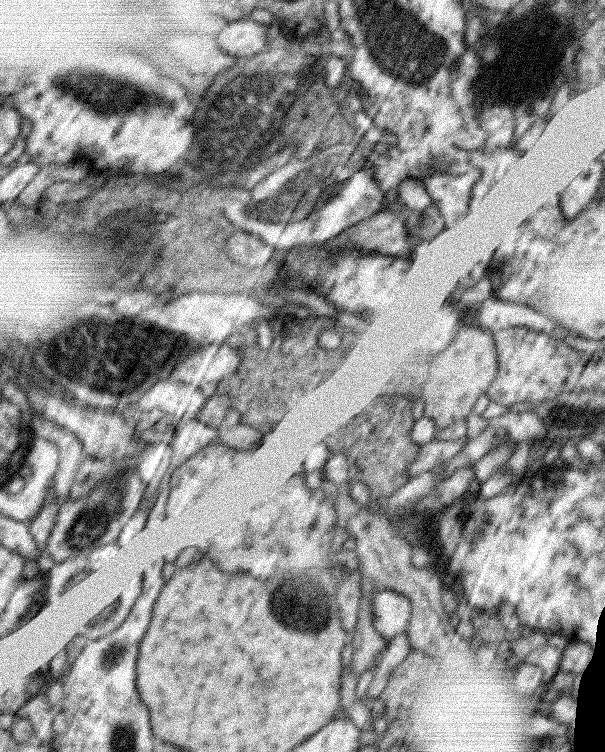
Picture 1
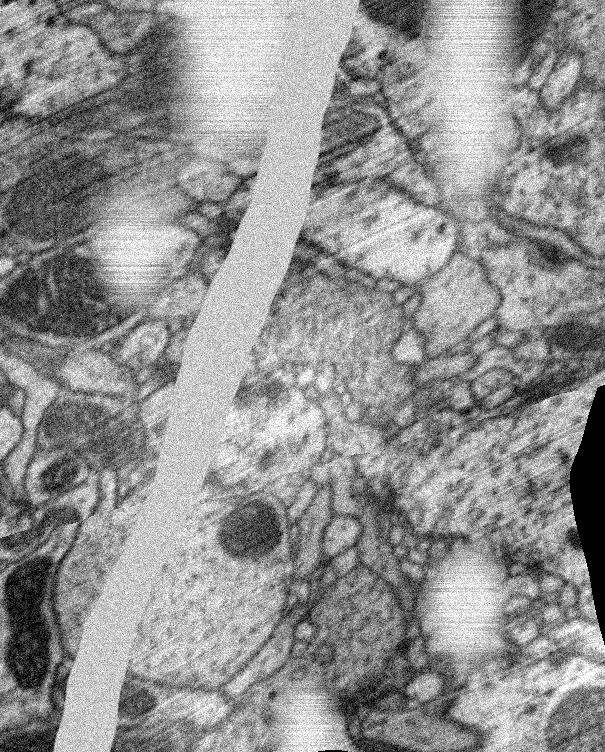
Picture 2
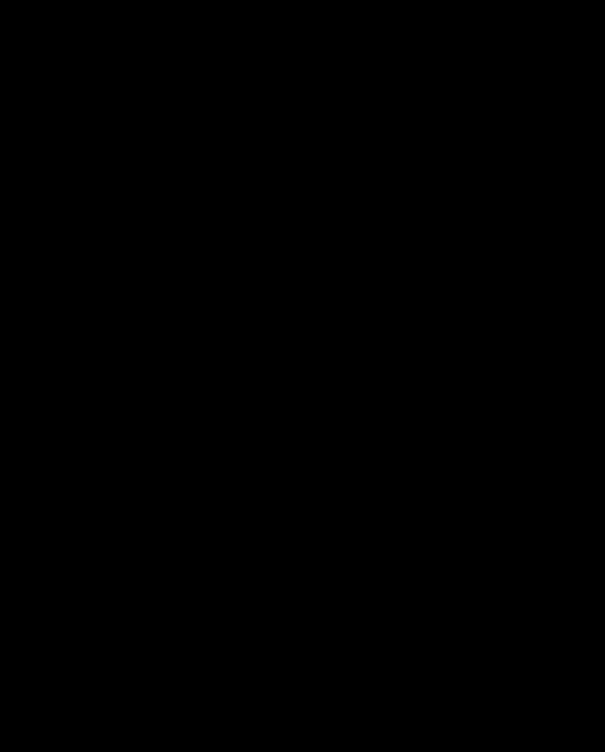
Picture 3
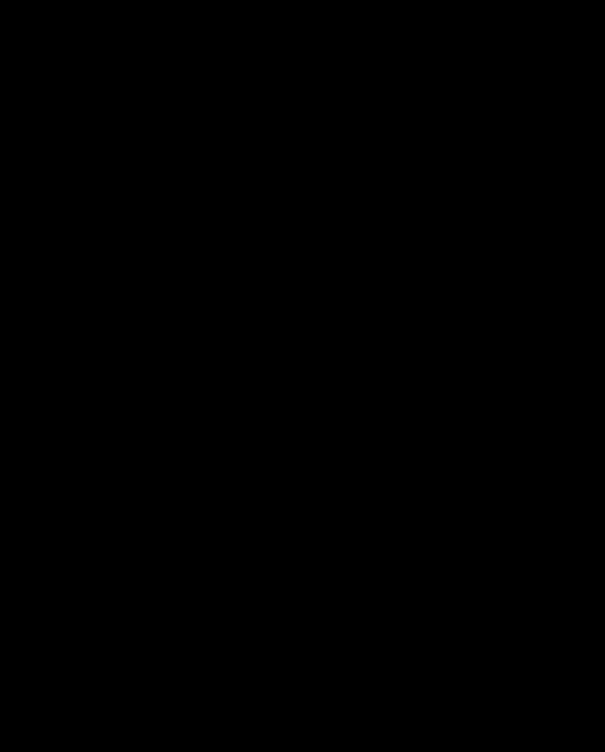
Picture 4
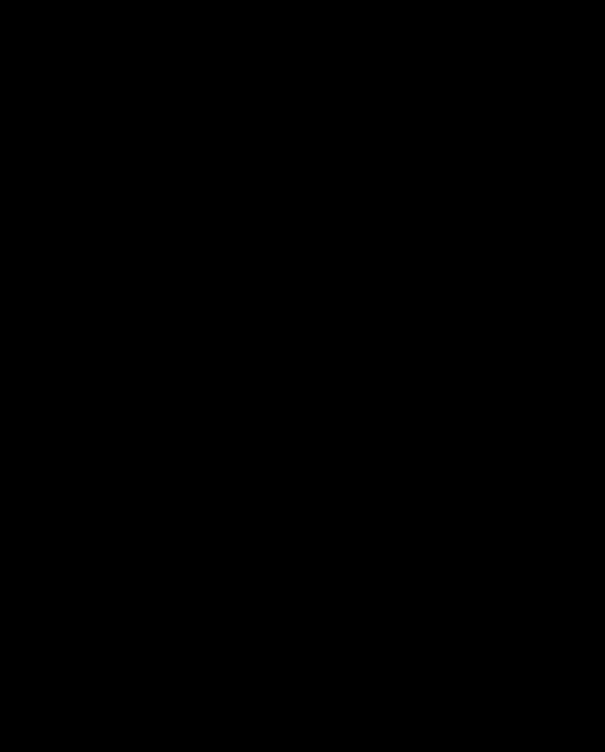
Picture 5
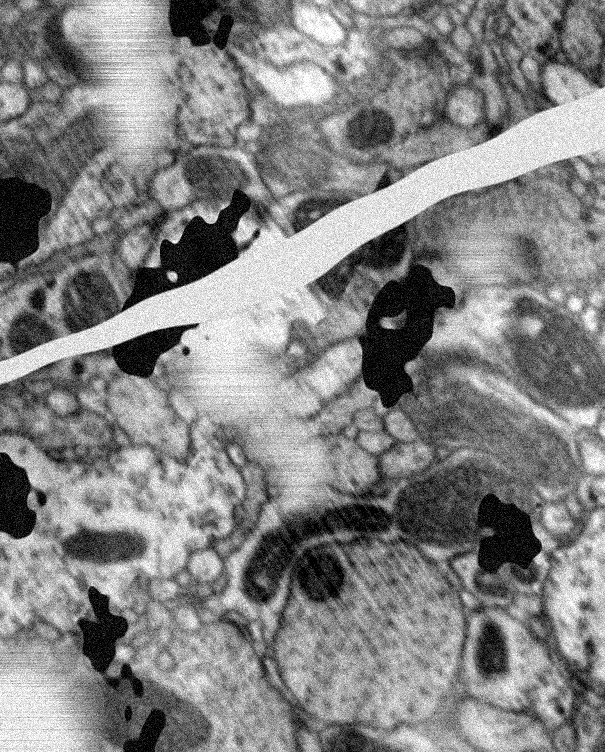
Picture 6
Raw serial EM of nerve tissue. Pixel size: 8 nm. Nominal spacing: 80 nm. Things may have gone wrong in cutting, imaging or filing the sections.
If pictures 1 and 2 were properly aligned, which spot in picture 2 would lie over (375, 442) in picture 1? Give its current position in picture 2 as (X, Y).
(364, 359)

